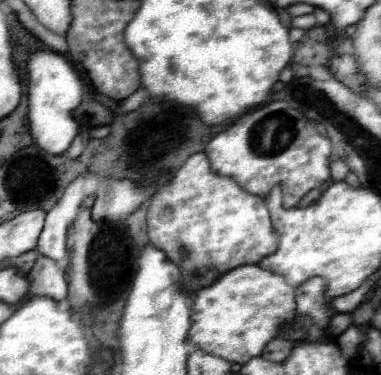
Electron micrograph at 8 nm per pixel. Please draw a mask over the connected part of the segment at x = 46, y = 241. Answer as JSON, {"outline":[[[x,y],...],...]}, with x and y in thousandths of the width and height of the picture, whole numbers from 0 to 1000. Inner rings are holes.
{"outline":[[[205,469],[194,485],[178,491],[173,512],[152,533],[152,544],[121,571],[121,597],[100,640],[100,672],[147,693],[157,709],[173,709],[178,699],[178,667],[173,667],[173,635],[178,635],[178,603],[199,592],[199,571],[210,565],[210,549],[231,528],[226,512],[226,469]]]}

